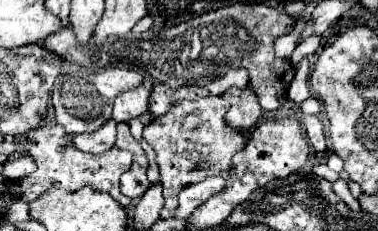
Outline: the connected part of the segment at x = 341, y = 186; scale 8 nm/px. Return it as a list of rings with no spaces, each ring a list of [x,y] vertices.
[[[337,180],[332,184],[332,189],[335,194],[340,197],[352,210],[357,212],[361,210],[358,200],[353,197],[346,182],[343,180]]]

